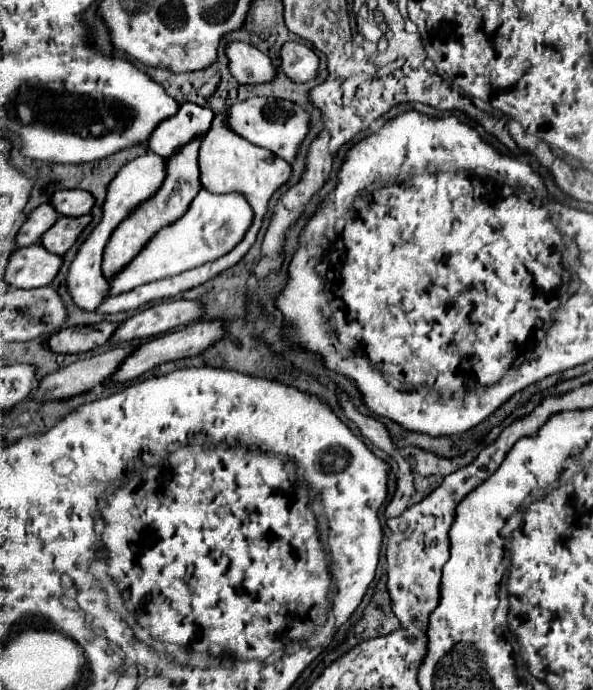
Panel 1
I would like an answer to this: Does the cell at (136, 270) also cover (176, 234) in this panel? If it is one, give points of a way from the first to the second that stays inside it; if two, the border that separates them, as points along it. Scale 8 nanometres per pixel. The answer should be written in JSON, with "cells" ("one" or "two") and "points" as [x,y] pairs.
{"cells":"one","points":[[158,256]]}

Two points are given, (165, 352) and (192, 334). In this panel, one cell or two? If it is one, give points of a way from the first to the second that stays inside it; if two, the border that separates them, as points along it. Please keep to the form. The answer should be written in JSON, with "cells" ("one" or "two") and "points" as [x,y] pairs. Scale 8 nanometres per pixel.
{"cells":"one","points":[[177,345]]}

